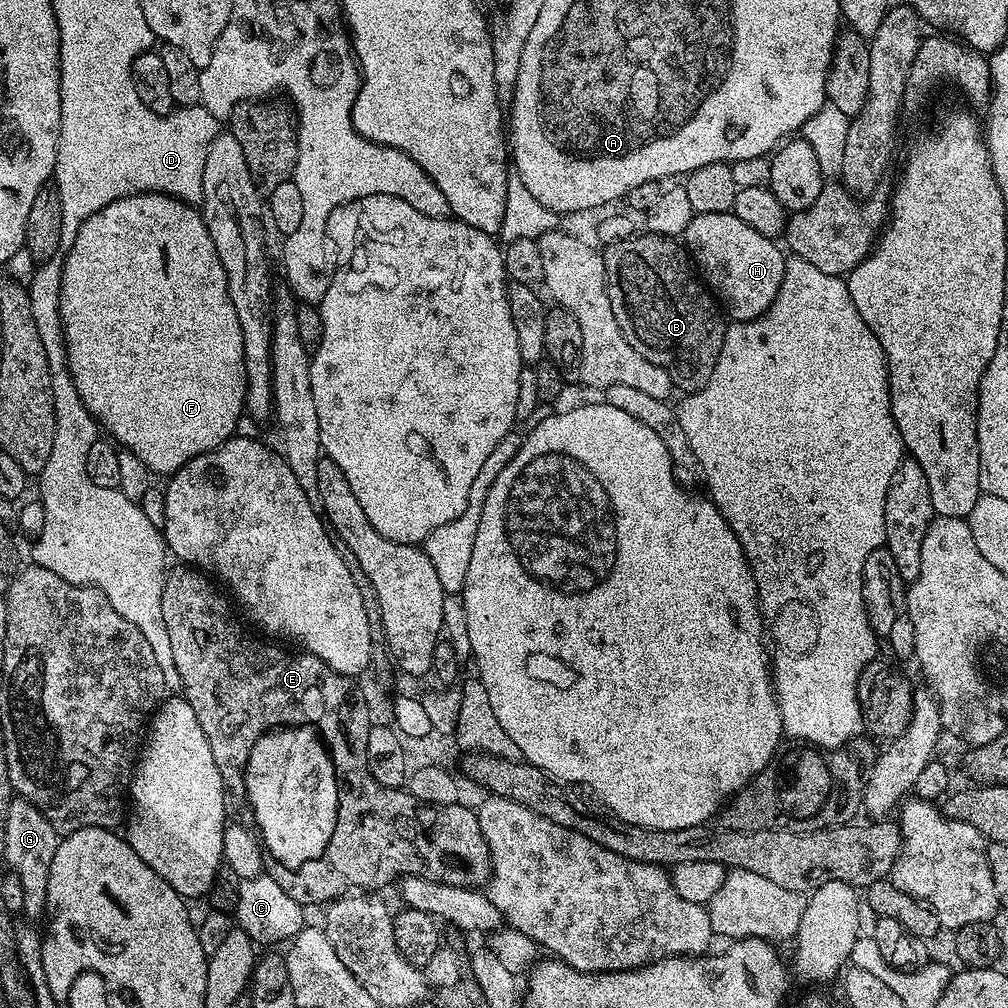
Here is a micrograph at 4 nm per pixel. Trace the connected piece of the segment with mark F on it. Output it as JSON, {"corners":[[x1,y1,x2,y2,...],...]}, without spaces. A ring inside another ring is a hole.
{"corners":[[139,192,137,196,118,198,97,212,88,212,80,228,75,229,76,237,64,257,62,290,60,291,60,317,64,331,64,345,68,359,68,373,74,386,92,417,109,432,107,435,121,449,138,454,146,462,149,472,164,478,176,472,195,456,213,452,221,444,236,435,240,416,245,415,244,399,248,383,242,350,242,326,238,314,234,314,234,302,230,302,230,290,226,282,226,270,222,270,222,258,214,250,210,230,206,230,203,215,193,205,176,200,165,192]]}

